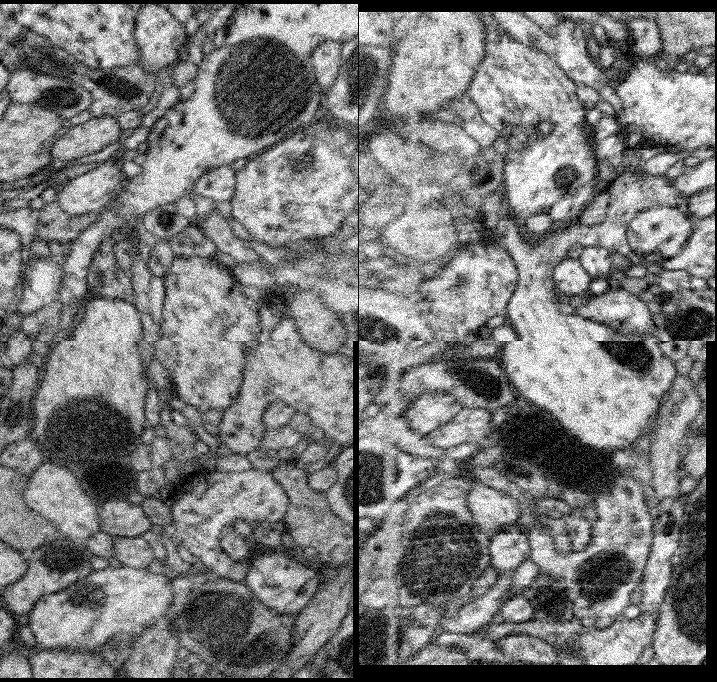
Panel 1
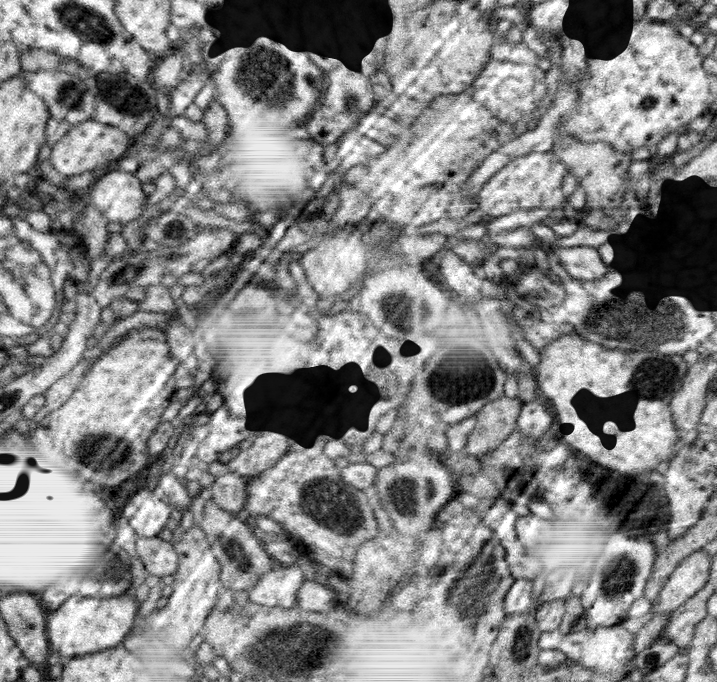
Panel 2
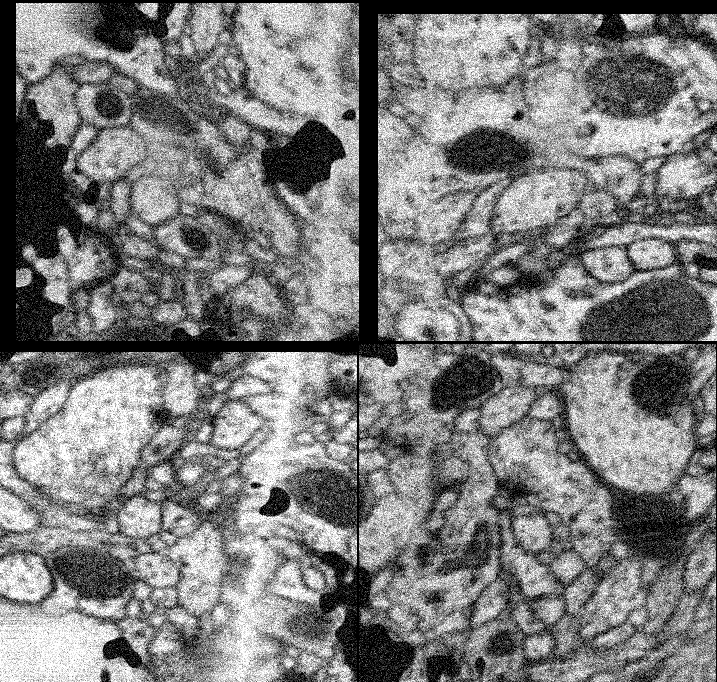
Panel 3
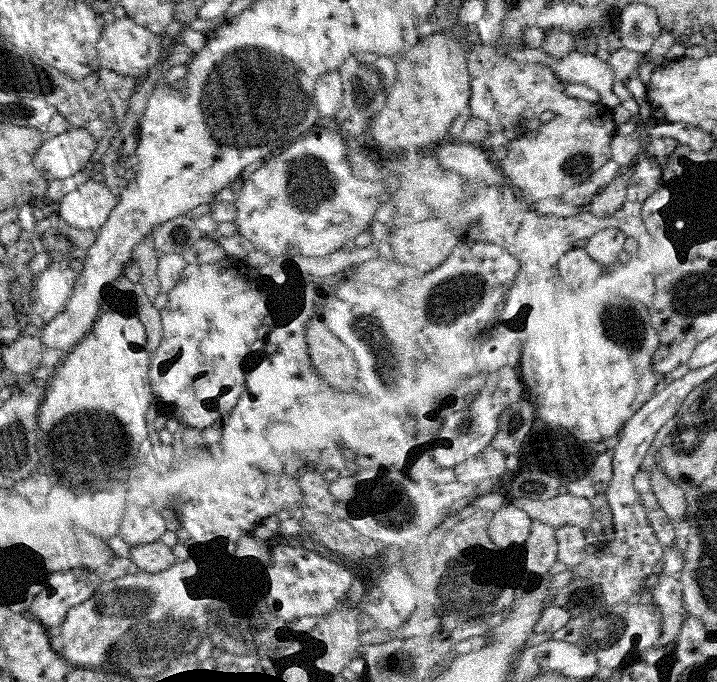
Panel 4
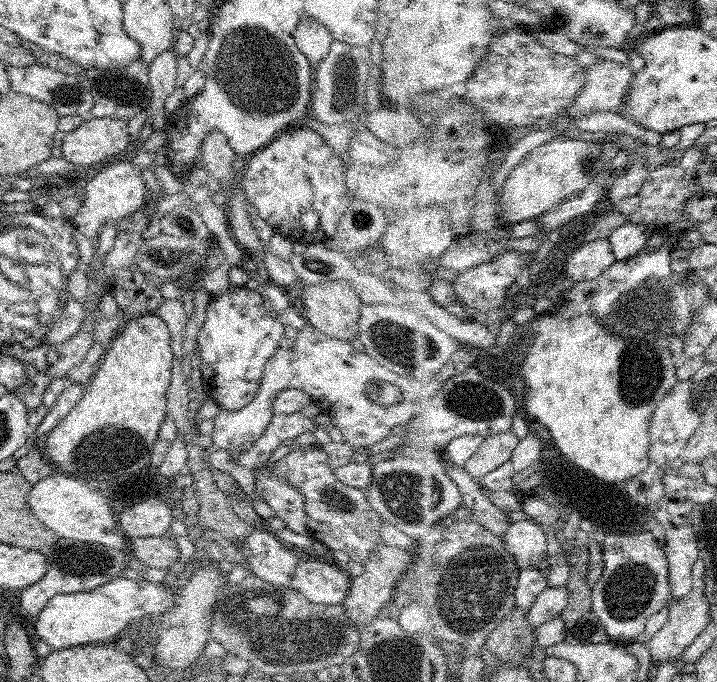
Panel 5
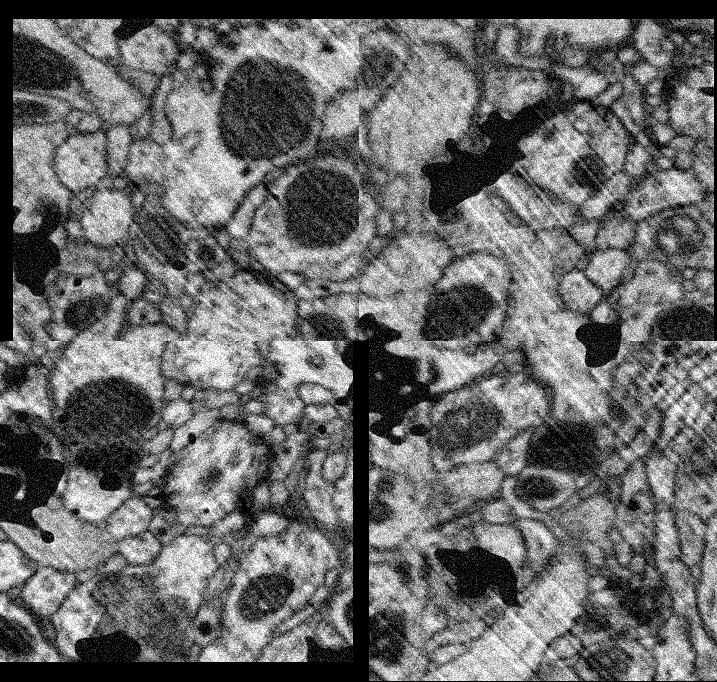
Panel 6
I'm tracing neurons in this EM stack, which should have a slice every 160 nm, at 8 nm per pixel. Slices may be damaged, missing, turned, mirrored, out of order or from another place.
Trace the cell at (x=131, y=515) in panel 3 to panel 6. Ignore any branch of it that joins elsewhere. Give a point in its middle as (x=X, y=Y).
(x=133, y=518)

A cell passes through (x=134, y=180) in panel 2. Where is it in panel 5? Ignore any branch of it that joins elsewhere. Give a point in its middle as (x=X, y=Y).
(x=120, y=191)

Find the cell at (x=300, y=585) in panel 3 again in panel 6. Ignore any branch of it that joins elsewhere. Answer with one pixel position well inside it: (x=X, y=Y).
(x=215, y=473)

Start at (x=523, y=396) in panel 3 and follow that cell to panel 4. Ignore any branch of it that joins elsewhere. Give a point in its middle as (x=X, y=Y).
(x=493, y=463)

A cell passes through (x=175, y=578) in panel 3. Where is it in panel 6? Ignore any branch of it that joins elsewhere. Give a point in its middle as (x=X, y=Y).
(x=142, y=548)

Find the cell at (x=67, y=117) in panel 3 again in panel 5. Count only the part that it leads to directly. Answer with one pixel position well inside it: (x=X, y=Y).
(x=21, y=135)

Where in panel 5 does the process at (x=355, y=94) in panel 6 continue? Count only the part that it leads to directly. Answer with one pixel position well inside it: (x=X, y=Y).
(x=314, y=38)

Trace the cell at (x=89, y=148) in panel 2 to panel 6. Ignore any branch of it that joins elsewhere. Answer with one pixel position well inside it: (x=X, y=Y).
(x=81, y=163)

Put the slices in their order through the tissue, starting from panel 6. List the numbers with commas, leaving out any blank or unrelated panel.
6, 4, 1, 5, 2, 3

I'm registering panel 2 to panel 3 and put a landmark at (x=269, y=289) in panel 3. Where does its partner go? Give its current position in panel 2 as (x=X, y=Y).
(x=241, y=265)

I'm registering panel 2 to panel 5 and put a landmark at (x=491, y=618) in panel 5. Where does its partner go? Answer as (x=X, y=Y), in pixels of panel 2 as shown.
(x=493, y=619)

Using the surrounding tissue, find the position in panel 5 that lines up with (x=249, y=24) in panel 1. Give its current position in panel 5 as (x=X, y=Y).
(x=236, y=12)

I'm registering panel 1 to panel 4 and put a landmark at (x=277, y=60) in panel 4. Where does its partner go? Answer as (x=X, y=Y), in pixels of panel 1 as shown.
(x=278, y=54)

